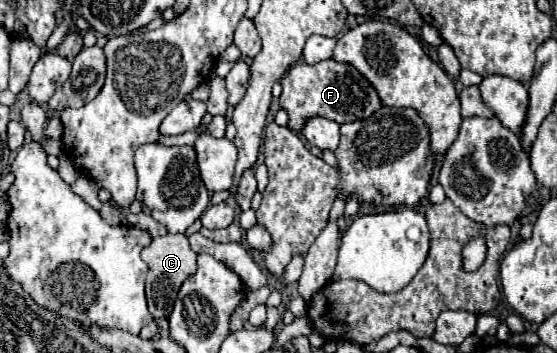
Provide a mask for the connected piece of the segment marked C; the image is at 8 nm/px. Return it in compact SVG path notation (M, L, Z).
M185 234L159 236L141 252L141 258L149 266L149 274L147 274L147 304L149 304L149 312L151 312L153 320L167 318L173 312L173 300L177 298L177 292L179 292L181 284L197 270L195 256L197 254L191 250L189 240L187 240Z

